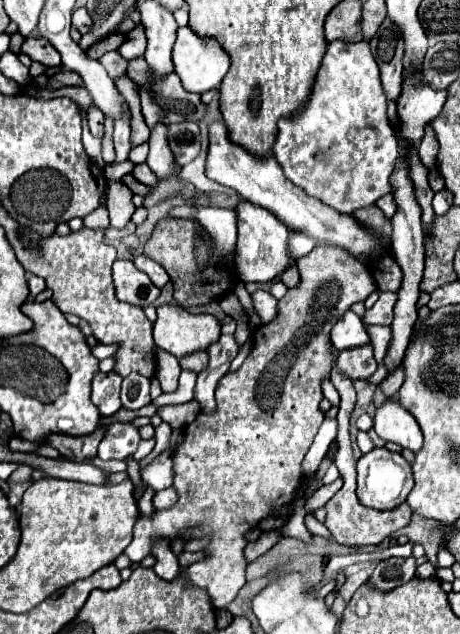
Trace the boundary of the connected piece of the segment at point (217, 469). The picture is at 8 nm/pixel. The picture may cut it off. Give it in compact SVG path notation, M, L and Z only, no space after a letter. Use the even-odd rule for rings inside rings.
M317 246L307 256L297 260L301 284L291 288L279 300L279 316L271 324L263 324L255 330L255 344L243 366L235 372L225 374L215 390L217 408L211 414L199 412L195 422L183 428L183 442L173 452L173 488L179 496L177 504L165 510L155 510L151 516L139 516L133 528L133 540L125 548L125 554L139 564L161 538L197 540L209 536L209 544L203 548L205 558L183 570L187 586L203 588L215 608L225 608L245 584L245 554L247 532L259 524L261 518L273 510L291 504L303 482L301 462L325 420L319 410L323 398L321 378L331 372L331 326L351 308L351 304L365 300L375 288L375 282L355 256L339 246Z

